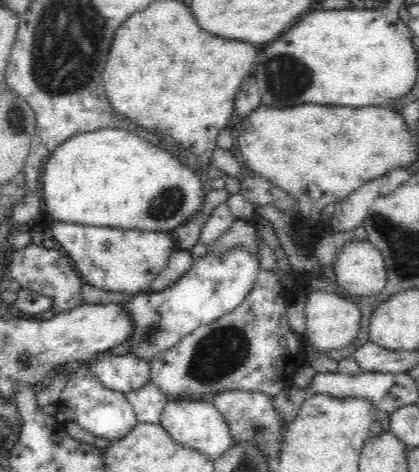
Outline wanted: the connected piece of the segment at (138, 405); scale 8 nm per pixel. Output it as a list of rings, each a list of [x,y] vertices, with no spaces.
[[[152,382],[140,390],[125,394],[127,402],[134,410],[137,423],[158,424],[162,412],[170,400]]]

